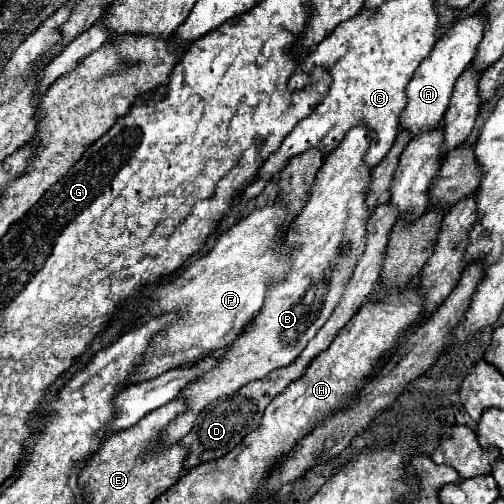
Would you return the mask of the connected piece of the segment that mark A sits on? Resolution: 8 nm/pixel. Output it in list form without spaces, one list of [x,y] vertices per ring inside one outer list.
[[[473,14],[469,18],[463,18],[453,28],[449,28],[441,40],[437,40],[431,54],[415,70],[411,82],[405,88],[407,106],[399,118],[399,126],[409,130],[411,138],[415,138],[417,134],[421,134],[425,130],[433,130],[441,124],[443,114],[449,106],[453,86],[455,86],[457,78],[463,74],[463,70],[471,64],[475,50],[477,50],[477,44],[483,38],[483,26],[485,26],[485,20],[481,14]]]

